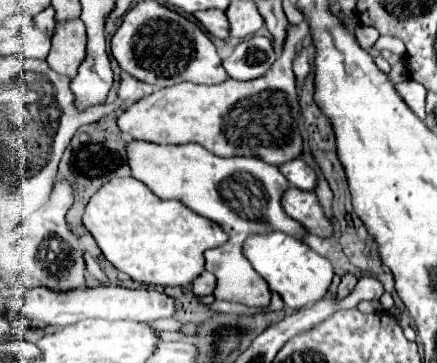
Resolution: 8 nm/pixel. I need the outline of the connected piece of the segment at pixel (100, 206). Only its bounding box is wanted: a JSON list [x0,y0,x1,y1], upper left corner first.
[82,178,228,286]

